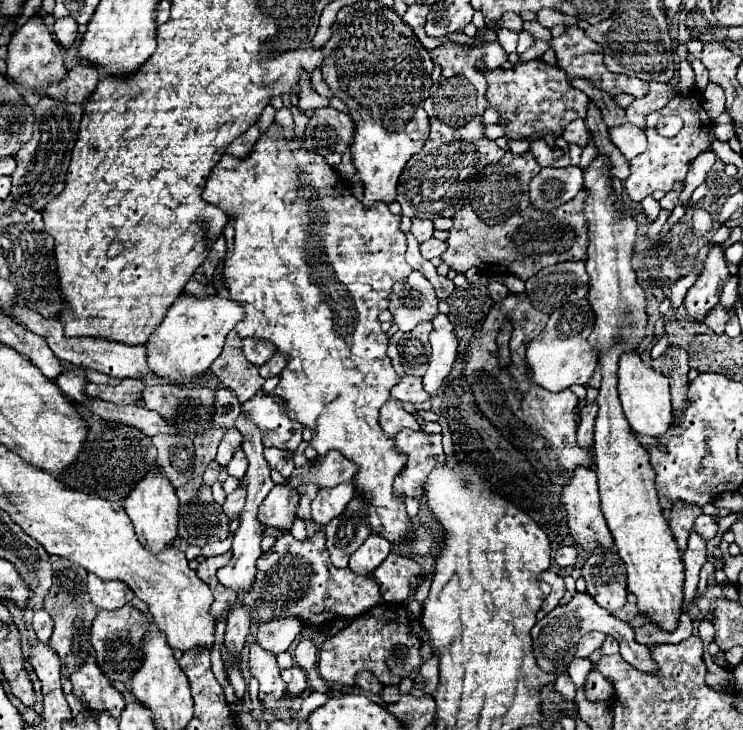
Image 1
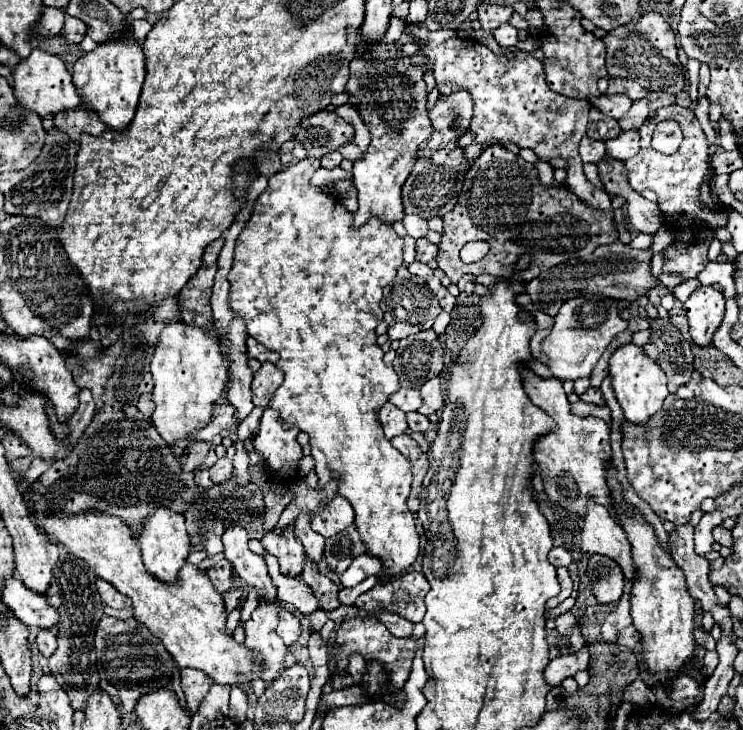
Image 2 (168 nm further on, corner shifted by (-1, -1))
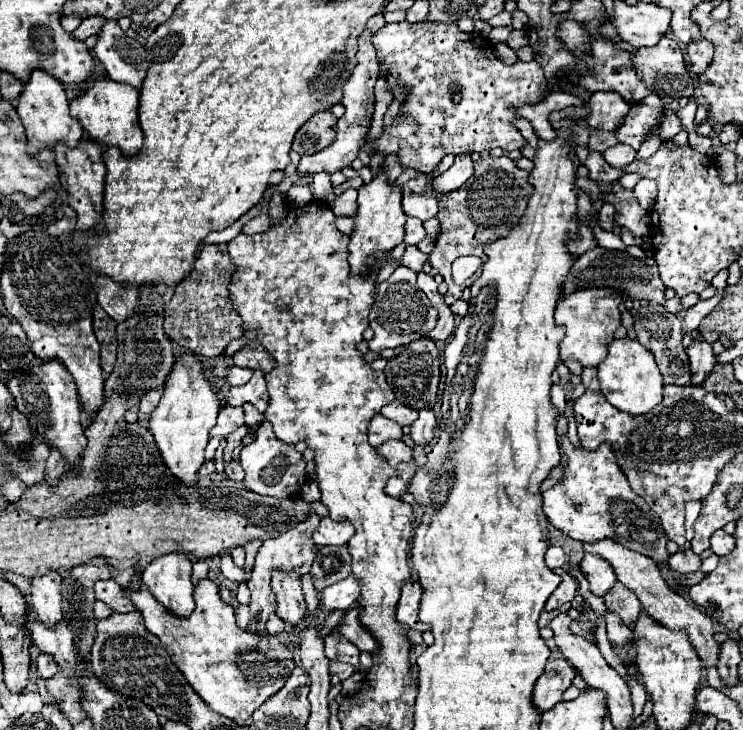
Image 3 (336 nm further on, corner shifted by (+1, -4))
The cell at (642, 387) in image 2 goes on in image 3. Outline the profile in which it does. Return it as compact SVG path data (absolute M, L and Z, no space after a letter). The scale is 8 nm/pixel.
M621 338L613 340L607 346L607 356L599 362L599 382L601 392L609 404L627 412L627 414L647 414L663 400L663 378L655 364L653 354L641 346L637 340Z

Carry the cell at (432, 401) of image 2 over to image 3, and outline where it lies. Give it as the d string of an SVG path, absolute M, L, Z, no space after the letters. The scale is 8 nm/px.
M425 408L425 410L419 412L419 418L417 418L417 422L411 426L409 436L411 436L411 440L413 440L415 444L427 446L427 444L431 442L431 438L433 438L433 428L435 428L435 414L433 414L433 410Z

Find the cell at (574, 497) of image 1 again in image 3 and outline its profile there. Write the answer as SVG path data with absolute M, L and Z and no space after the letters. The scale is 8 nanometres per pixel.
M599 540L595 543L584 543L583 550L586 553L599 554L601 558L605 558L611 568L615 570L617 574L617 580L623 582L629 590L633 590L639 598L639 602L643 604L643 610L653 618L657 620L659 624L671 628L671 630L685 630L689 634L689 642L693 644L693 648L697 650L699 658L703 660L705 668L709 666L715 666L717 664L717 658L719 658L719 642L715 642L715 624L711 622L711 618L707 614L703 614L699 608L695 608L695 604L689 604L683 596L679 596L677 592L673 592L667 582L661 578L661 572L657 568L657 564L639 554L639 552L633 552L633 550L627 550L625 546L617 544L615 540Z

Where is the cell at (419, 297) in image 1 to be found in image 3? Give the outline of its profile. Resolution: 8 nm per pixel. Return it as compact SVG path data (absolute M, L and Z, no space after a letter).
M397 266L387 282L379 284L375 302L369 314L369 326L375 336L369 340L371 352L381 352L385 348L397 348L407 342L423 338L435 326L437 314L429 298L417 288L417 274L405 266Z

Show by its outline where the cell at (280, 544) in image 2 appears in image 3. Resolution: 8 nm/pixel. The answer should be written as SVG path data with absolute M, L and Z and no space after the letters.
M277 570L273 574L273 590L277 594L277 616L291 626L297 626L305 620L307 610L303 602L303 590L299 586L297 574L283 574Z

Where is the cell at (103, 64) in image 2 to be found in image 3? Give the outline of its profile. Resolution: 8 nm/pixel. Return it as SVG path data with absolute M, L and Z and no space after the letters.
M101 78L97 82L89 82L89 88L71 102L71 116L79 120L89 140L99 142L103 148L115 146L123 152L123 156L135 156L143 146L143 130L139 126L137 108L139 92L135 88Z

